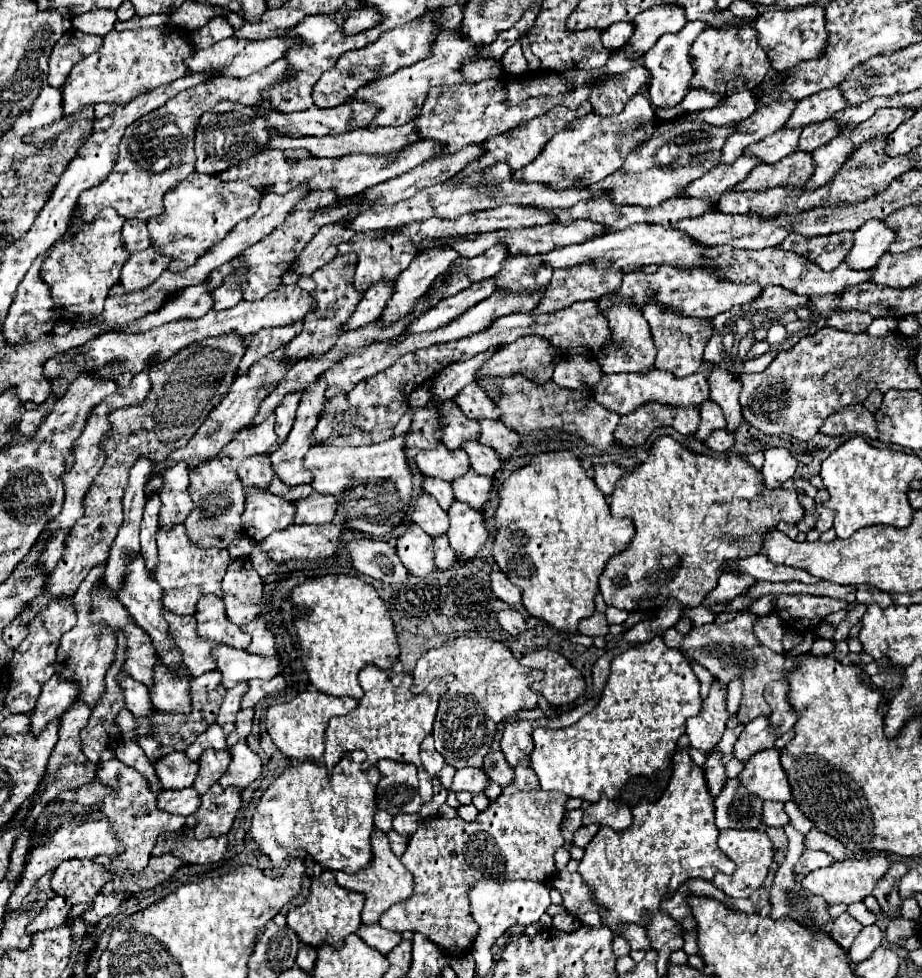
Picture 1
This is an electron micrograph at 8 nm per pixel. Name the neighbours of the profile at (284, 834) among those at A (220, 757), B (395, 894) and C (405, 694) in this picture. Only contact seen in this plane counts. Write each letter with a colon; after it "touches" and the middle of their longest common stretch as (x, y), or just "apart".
A: apart
B: touches (368, 862)
C: touches (344, 754)

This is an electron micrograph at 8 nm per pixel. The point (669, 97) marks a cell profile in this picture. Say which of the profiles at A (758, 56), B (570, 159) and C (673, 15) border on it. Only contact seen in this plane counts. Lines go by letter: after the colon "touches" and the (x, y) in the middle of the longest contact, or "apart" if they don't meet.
A: touches (691, 55)
B: touches (649, 100)
C: touches (659, 38)

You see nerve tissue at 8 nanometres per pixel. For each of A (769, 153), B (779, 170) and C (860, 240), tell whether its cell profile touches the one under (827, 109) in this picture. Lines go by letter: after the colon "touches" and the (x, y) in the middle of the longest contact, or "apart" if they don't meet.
A: touches (793, 126)
B: apart
C: apart

